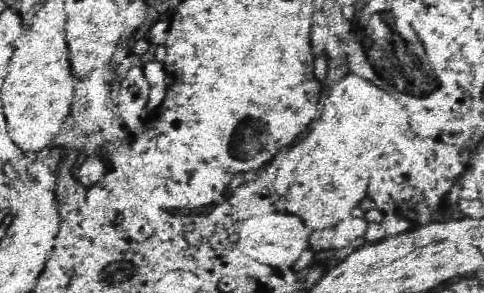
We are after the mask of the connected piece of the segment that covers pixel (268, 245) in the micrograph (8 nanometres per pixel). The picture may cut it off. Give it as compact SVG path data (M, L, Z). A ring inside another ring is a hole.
M273 211L265 217L253 217L247 221L247 225L243 225L241 245L251 259L283 271L283 269L291 269L293 263L301 257L301 253L309 249L309 231L299 217Z

